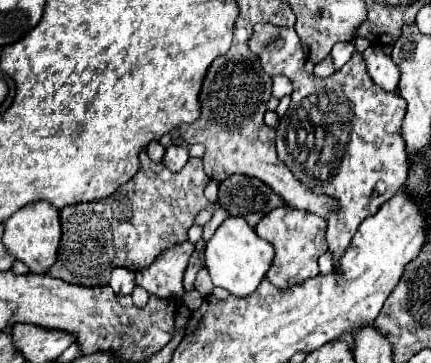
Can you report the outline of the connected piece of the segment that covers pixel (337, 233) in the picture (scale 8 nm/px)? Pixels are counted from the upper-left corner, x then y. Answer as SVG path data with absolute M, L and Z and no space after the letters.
M256 24L248 40L248 48L260 58L260 64L266 74L271 77L286 76L294 86L290 108L278 124L276 154L314 192L328 194L340 200L340 210L328 218L328 232L326 232L328 248L334 252L334 264L338 264L340 256L346 252L362 220L376 214L378 208L386 200L390 200L406 182L410 162L406 156L404 140L400 136L402 118L406 114L406 102L396 92L386 92L372 84L370 74L366 72L366 62L362 60L360 52L354 52L352 58L342 66L342 70L334 72L328 78L308 76L304 70L304 52L294 28Z

